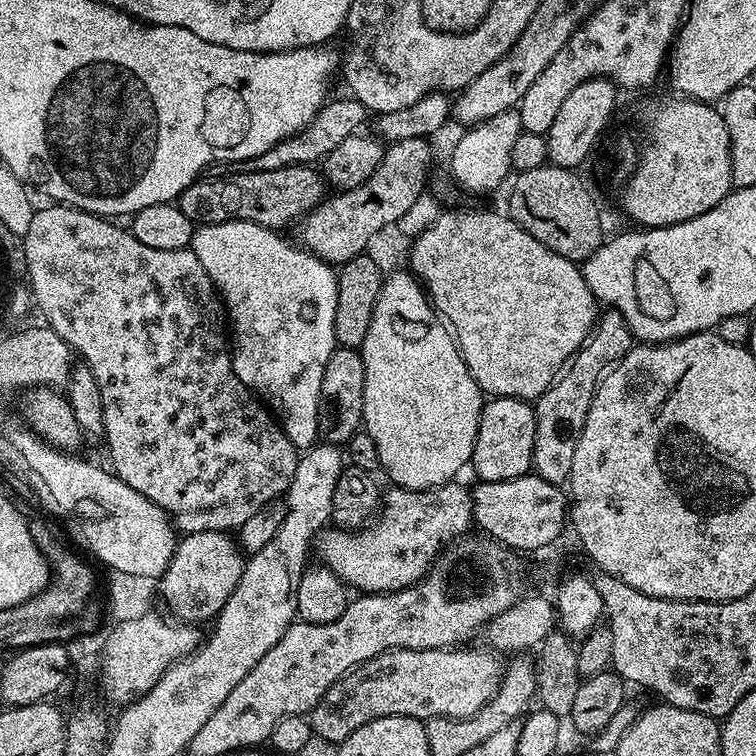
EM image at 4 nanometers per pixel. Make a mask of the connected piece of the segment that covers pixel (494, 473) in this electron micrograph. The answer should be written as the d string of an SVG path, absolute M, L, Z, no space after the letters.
M497 396L489 399L480 411L478 422L478 438L474 442L474 450L470 461L471 471L480 475L479 479L485 484L502 482L510 478L529 475L532 468L532 455L534 454L534 430L536 429L536 409L529 401L518 398Z

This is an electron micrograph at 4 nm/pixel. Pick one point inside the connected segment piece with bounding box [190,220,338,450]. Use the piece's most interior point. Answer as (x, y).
(280, 300)

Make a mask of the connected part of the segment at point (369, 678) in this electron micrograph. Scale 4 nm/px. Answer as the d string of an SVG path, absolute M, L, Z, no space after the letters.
M393 648L391 652L384 652L353 668L351 672L345 672L344 677L312 709L310 723L313 733L334 744L350 738L358 726L366 726L366 722L374 722L374 718L413 716L416 720L427 722L433 716L449 716L455 720L473 716L482 710L482 706L486 706L486 702L490 702L498 690L500 679L504 676L504 664L501 657L491 650L466 649Z

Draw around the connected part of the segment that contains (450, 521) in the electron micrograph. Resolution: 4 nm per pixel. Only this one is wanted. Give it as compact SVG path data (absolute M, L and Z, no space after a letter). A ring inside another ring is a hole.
M460 482L441 484L438 488L427 488L421 492L395 486L389 489L384 496L384 505L380 508L380 517L372 525L369 523L355 530L328 526L314 540L315 551L320 551L319 563L344 581L349 589L357 588L355 591L360 594L397 592L419 584L422 577L428 575L428 569L435 564L442 549L465 535L474 524L471 491L467 487L464 489Z

